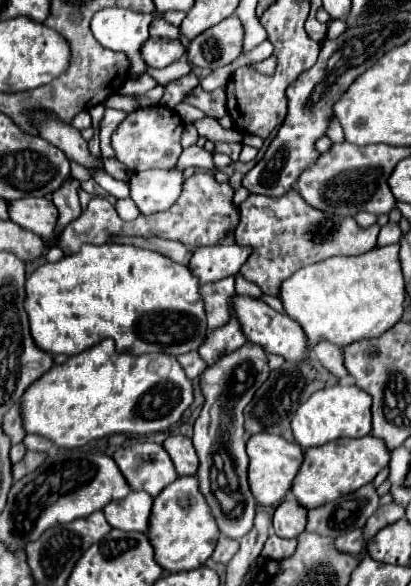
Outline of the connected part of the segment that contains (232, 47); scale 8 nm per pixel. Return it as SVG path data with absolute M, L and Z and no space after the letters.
M231 16L191 40L185 56L193 66L215 70L231 64L241 54L241 40L243 26L237 16Z

